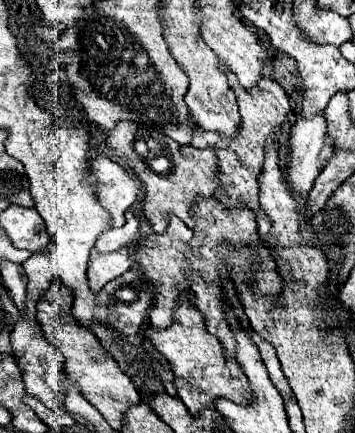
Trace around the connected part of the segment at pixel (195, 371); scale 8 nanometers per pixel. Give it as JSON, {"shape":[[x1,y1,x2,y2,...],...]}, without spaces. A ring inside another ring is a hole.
{"shape":[[180,294,180,302,176,302,172,326,168,326,168,330,152,330,152,326,148,326,148,338,170,362,178,398,182,398,190,414,198,414,200,410,212,406,220,396,238,404,248,404,248,400,252,398,248,392,248,380,244,378,244,374,234,374,228,368,222,342,218,340,218,336,212,336,206,330,206,322,200,310,196,310,196,306,192,306,184,294]]}

